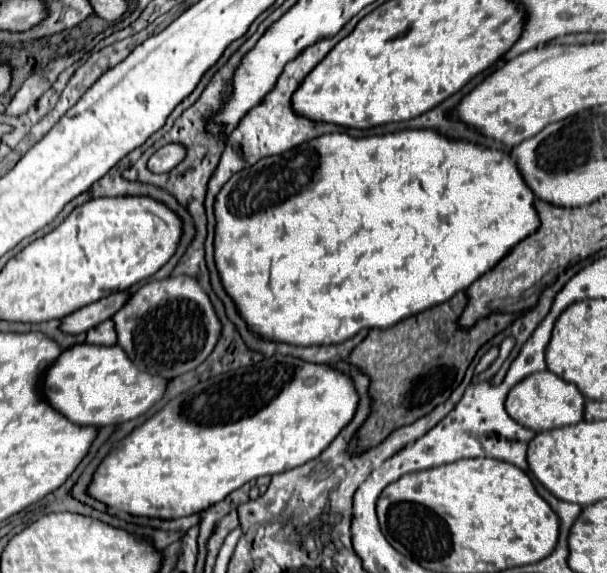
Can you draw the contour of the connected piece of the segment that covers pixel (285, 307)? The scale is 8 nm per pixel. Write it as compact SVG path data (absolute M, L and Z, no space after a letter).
M402 130L384 136L350 138L348 134L324 134L310 142L300 144L278 156L268 156L250 168L236 172L218 192L214 202L216 236L214 236L214 260L226 294L236 304L238 314L248 328L264 340L276 340L294 346L328 346L342 344L362 328L390 328L400 320L428 310L436 304L450 300L460 290L466 290L478 276L494 268L510 246L524 240L538 226L538 214L534 212L534 194L526 188L510 154L476 146L464 140L448 140L434 130Z

